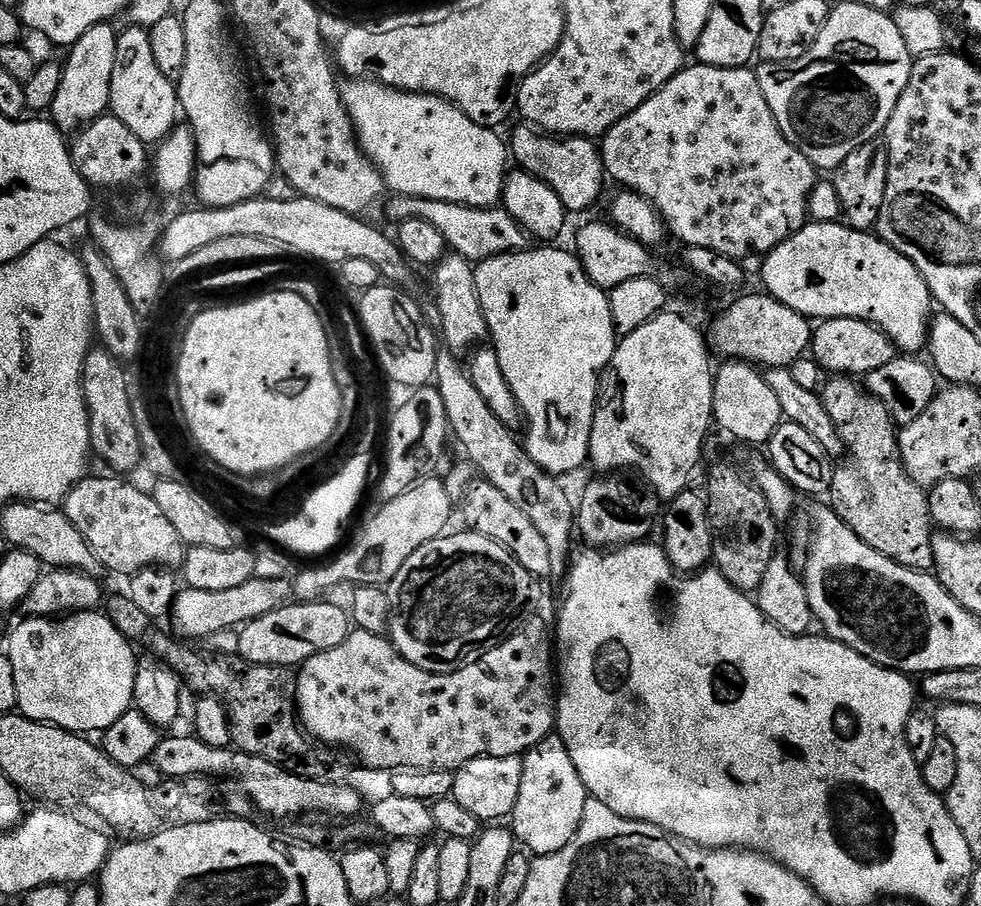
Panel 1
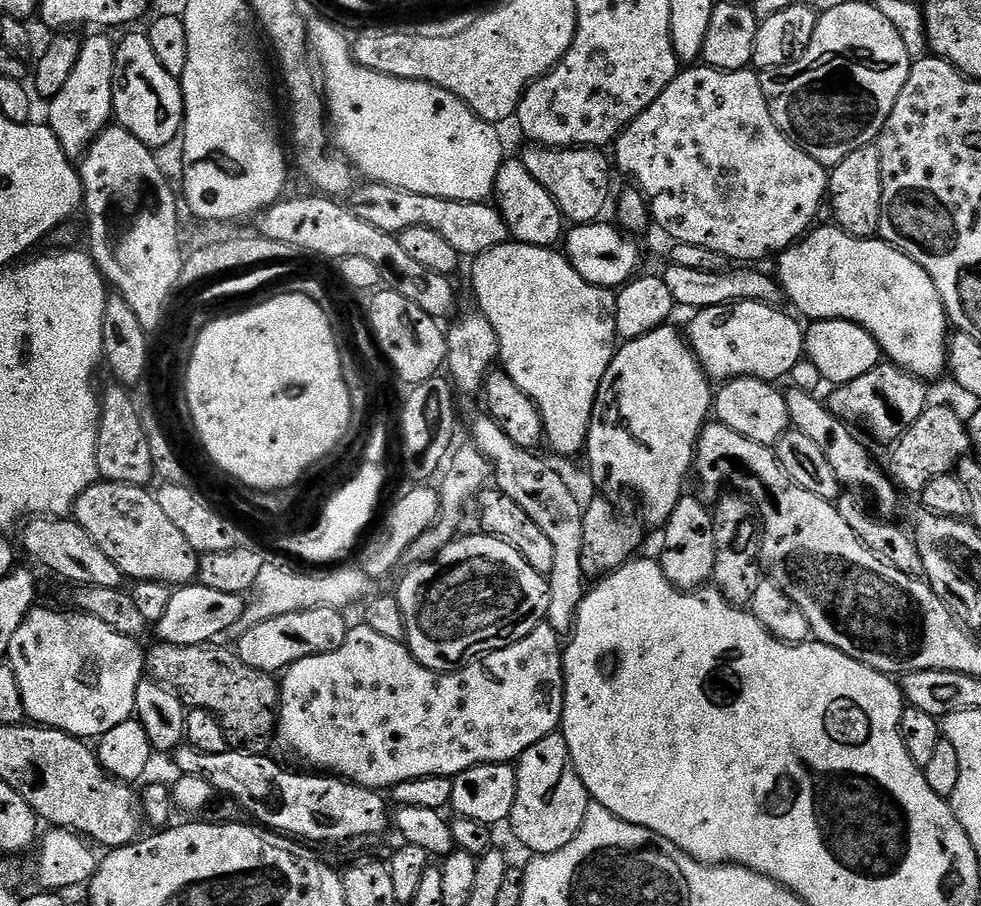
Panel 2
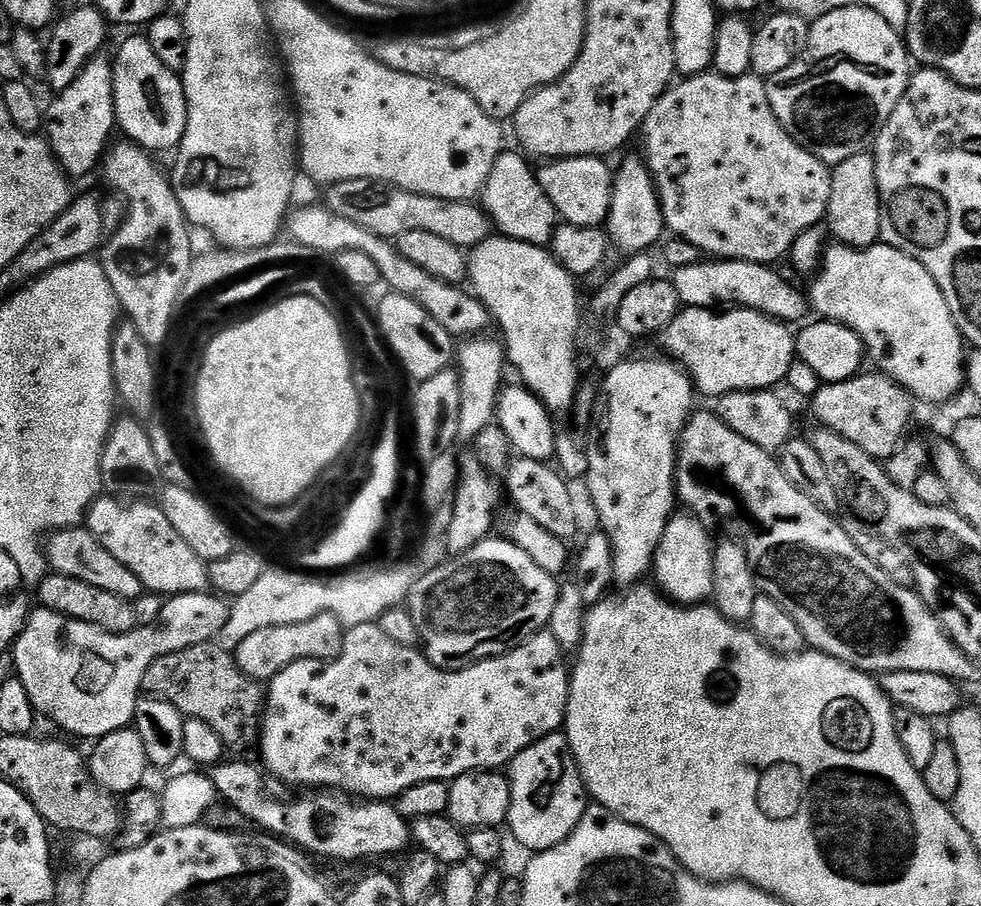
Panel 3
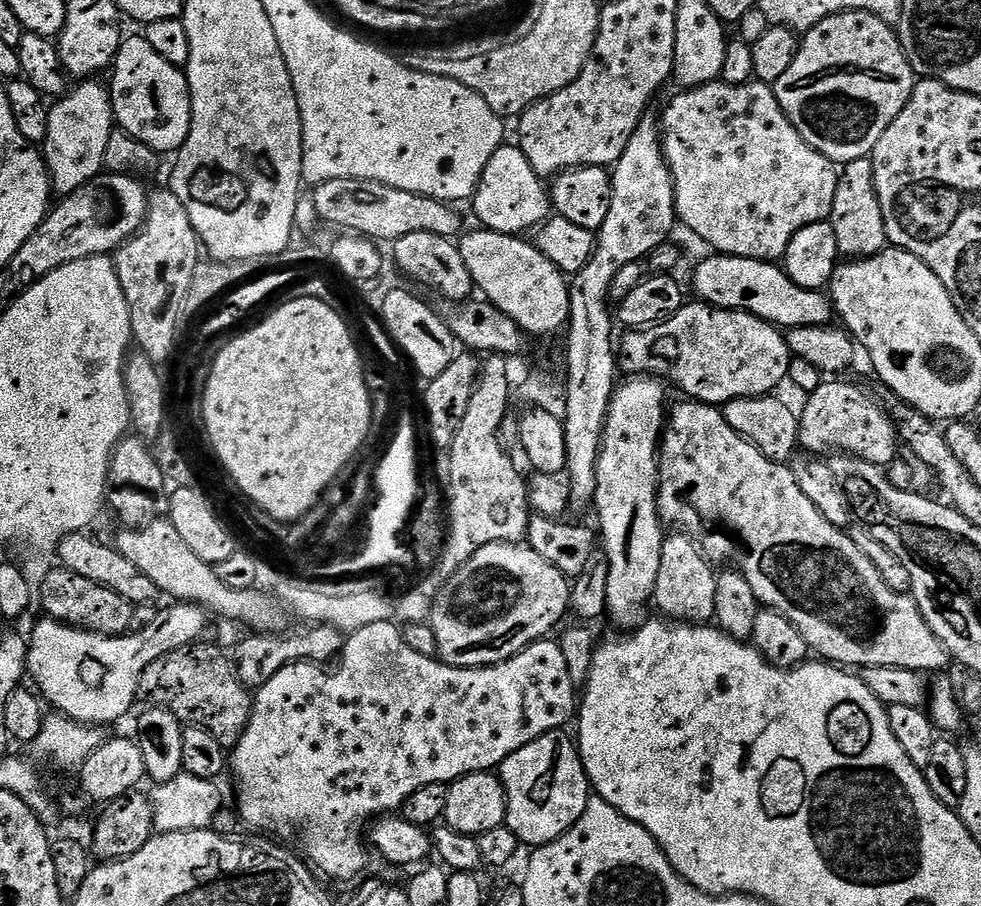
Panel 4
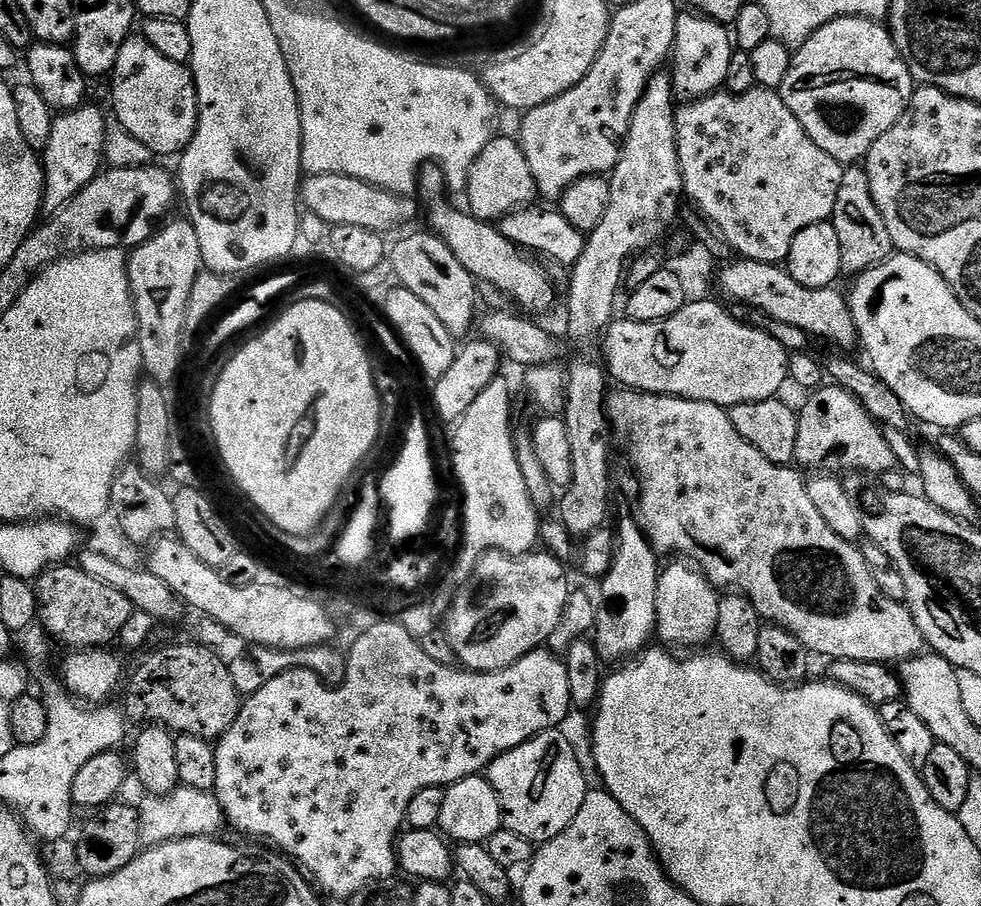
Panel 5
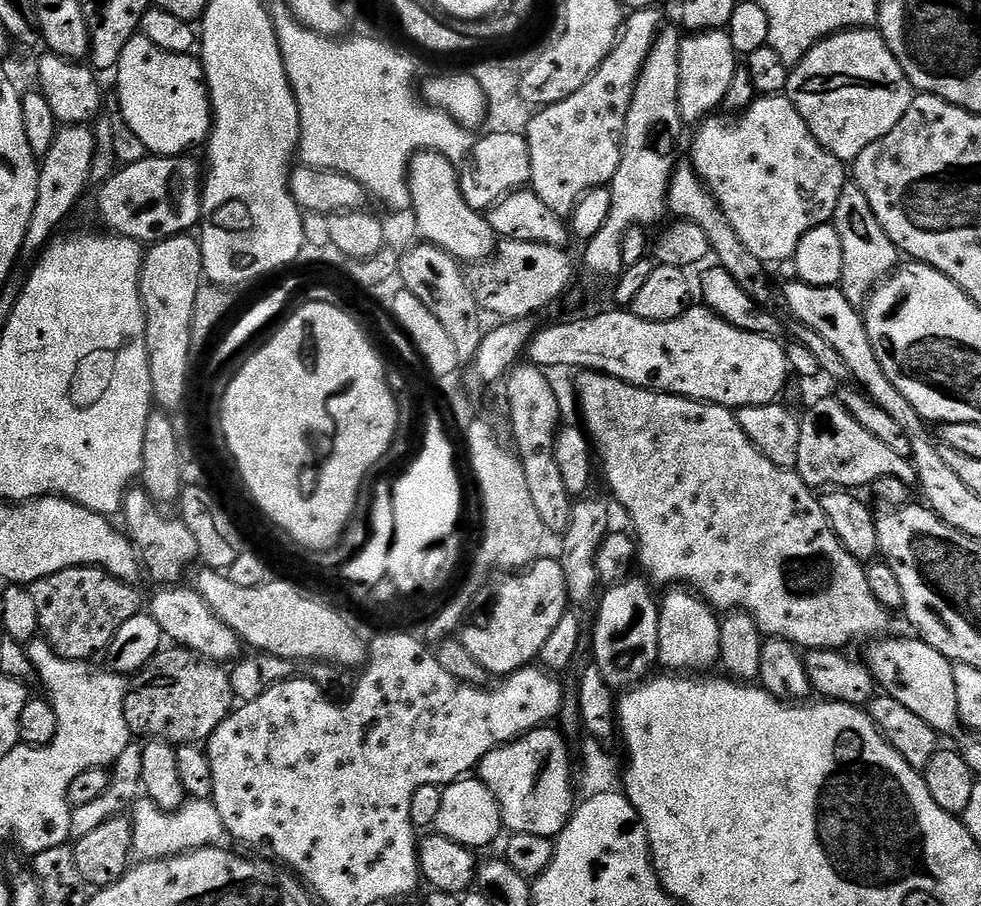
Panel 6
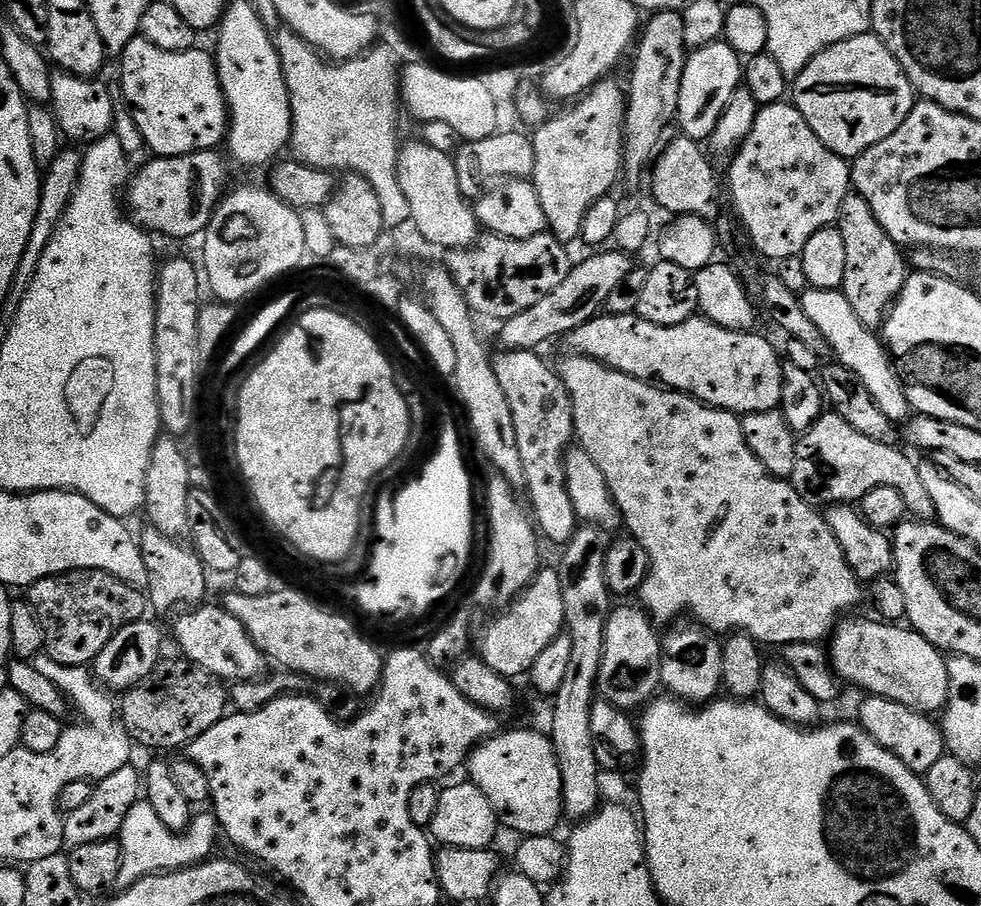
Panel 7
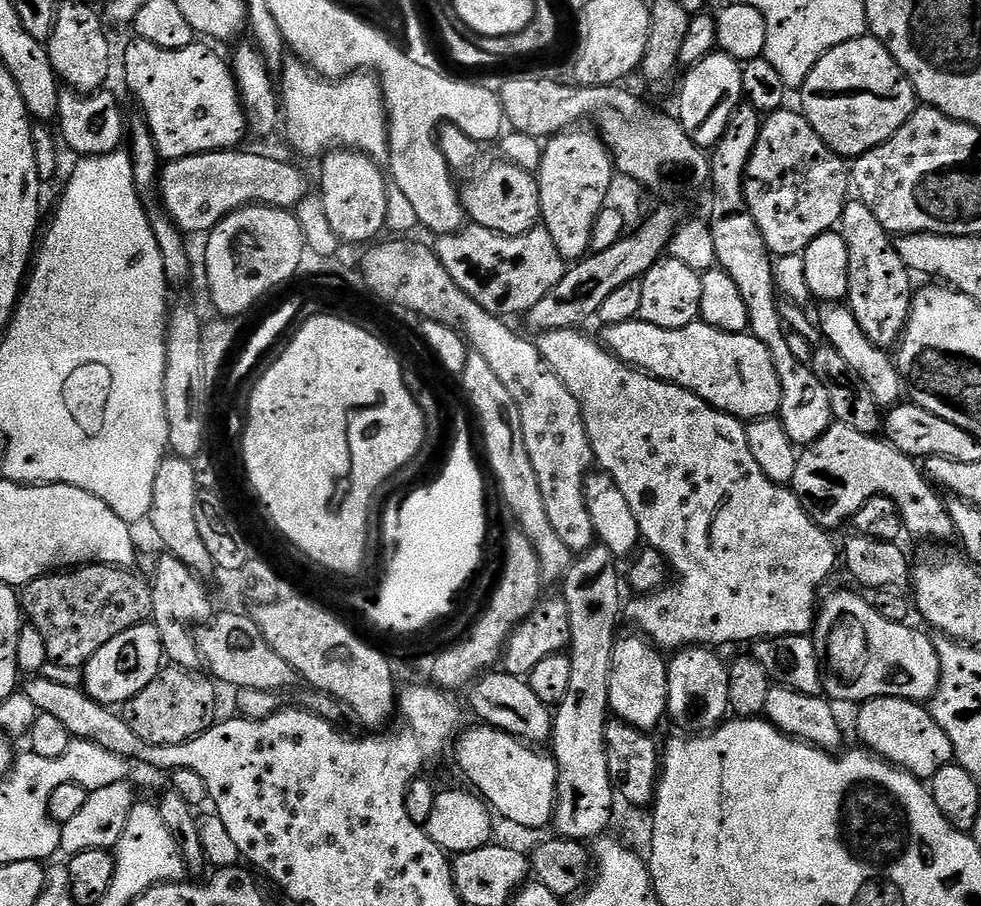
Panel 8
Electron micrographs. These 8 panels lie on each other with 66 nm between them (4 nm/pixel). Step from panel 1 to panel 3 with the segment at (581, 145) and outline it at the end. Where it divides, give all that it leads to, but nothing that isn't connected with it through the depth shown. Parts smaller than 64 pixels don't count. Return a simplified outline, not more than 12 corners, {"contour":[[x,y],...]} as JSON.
{"contour":[[565,156],[535,169],[563,223],[607,225],[613,165]]}

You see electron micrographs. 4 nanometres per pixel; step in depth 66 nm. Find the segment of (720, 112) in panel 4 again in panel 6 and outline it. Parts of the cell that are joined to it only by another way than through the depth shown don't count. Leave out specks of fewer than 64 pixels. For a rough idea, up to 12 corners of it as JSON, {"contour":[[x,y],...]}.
{"contour":[[787,95],[695,129],[690,163],[765,265],[832,219],[845,161]]}

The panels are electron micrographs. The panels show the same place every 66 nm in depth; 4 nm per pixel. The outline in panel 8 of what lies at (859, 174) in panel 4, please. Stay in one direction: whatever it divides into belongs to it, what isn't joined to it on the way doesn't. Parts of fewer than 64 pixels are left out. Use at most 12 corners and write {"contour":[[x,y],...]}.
{"contour":[[849,199],[846,305],[866,338],[900,343],[913,273],[870,206]]}

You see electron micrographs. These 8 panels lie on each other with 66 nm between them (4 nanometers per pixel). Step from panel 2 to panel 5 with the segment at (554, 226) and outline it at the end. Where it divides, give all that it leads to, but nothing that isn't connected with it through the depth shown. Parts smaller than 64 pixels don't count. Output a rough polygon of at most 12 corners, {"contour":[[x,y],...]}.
{"contour":[[492,137],[470,170],[467,211],[499,222],[537,199],[519,139]]}

